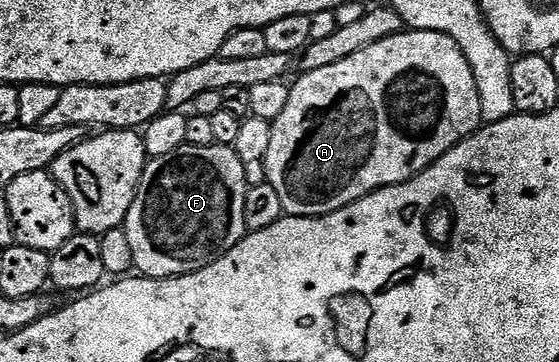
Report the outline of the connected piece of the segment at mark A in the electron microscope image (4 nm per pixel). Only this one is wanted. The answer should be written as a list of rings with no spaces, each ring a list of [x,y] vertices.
[[[405,29],[401,34],[380,40],[376,44],[366,46],[360,52],[356,52],[347,58],[333,60],[327,66],[318,66],[310,70],[298,83],[290,86],[288,108],[280,112],[280,116],[274,119],[272,125],[272,144],[268,148],[266,157],[266,181],[276,192],[280,192],[283,211],[292,218],[322,218],[325,214],[331,214],[337,210],[343,210],[345,206],[351,206],[356,200],[382,190],[385,186],[395,186],[423,174],[425,170],[436,160],[444,157],[452,147],[469,138],[483,125],[482,101],[476,84],[474,70],[466,59],[466,53],[446,34],[432,32],[431,30]]]

